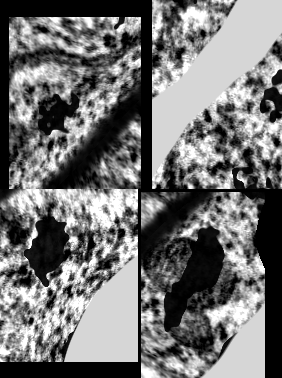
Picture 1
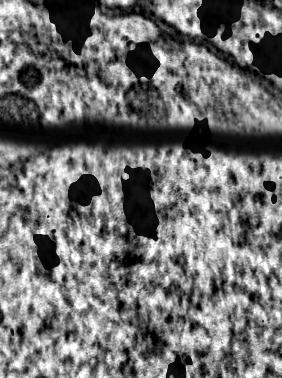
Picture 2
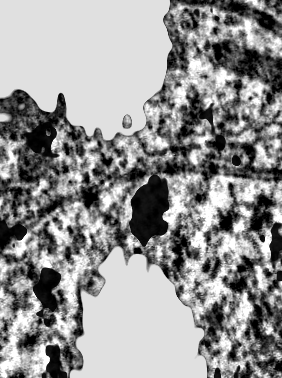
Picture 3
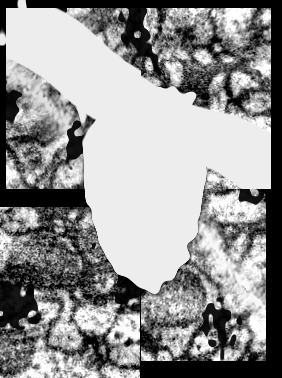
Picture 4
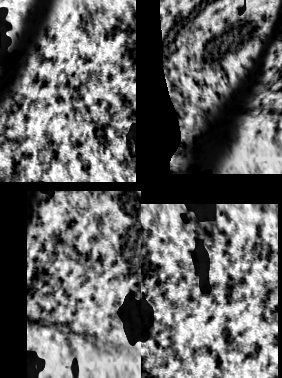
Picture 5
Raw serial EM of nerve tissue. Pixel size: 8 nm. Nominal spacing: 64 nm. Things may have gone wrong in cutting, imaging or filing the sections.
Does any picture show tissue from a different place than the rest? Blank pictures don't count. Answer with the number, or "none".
4

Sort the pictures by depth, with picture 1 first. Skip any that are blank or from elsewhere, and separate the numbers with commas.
1, 3, 5, 2

